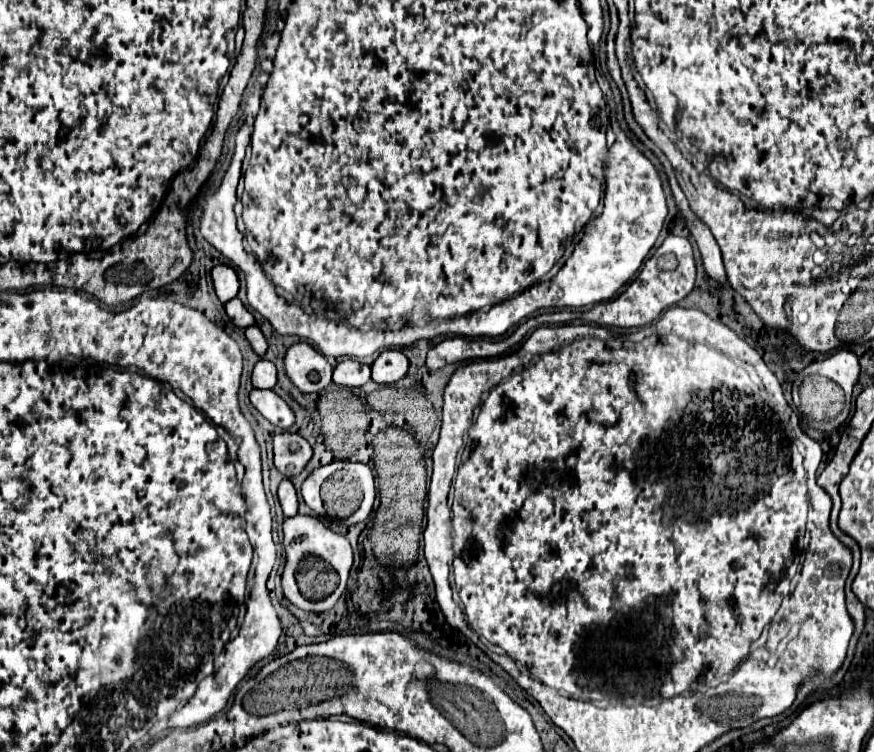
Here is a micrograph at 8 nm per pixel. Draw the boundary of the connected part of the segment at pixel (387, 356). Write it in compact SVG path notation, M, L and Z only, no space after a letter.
M382 351L372 363L372 379L380 385L400 381L408 371L408 359L402 351Z

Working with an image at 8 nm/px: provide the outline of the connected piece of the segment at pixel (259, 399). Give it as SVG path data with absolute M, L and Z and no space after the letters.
M254 389L250 393L250 401L252 405L260 411L262 417L266 417L272 425L280 427L280 429L290 429L294 425L294 413L288 407L288 403L276 395L274 391L262 391L262 389Z

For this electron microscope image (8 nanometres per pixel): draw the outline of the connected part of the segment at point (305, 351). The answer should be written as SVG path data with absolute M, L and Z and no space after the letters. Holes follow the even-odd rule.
M308 343L292 345L284 357L284 367L290 381L302 393L318 393L332 383L330 363ZM316 371L320 373L320 377Z

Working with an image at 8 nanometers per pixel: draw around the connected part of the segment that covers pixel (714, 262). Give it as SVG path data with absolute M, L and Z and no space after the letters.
M654 149L654 153L658 155L658 159L662 161L662 165L664 165L664 169L666 169L666 175L668 175L668 181L670 181L670 187L672 187L672 193L674 193L674 199L676 199L676 205L678 205L678 209L682 211L682 215L684 215L684 219L686 219L686 225L688 225L692 237L694 237L696 243L698 243L698 249L700 249L702 259L704 259L704 269L706 269L706 273L708 273L712 279L716 279L718 283L726 283L726 273L724 273L724 265L722 265L722 253L720 253L720 247L718 247L714 235L712 235L710 229L702 223L702 219L688 207L688 199L686 199L686 195L682 193L682 189L680 189L676 177L674 177L674 169L672 169L668 157L666 157L662 151L658 153L656 149Z

